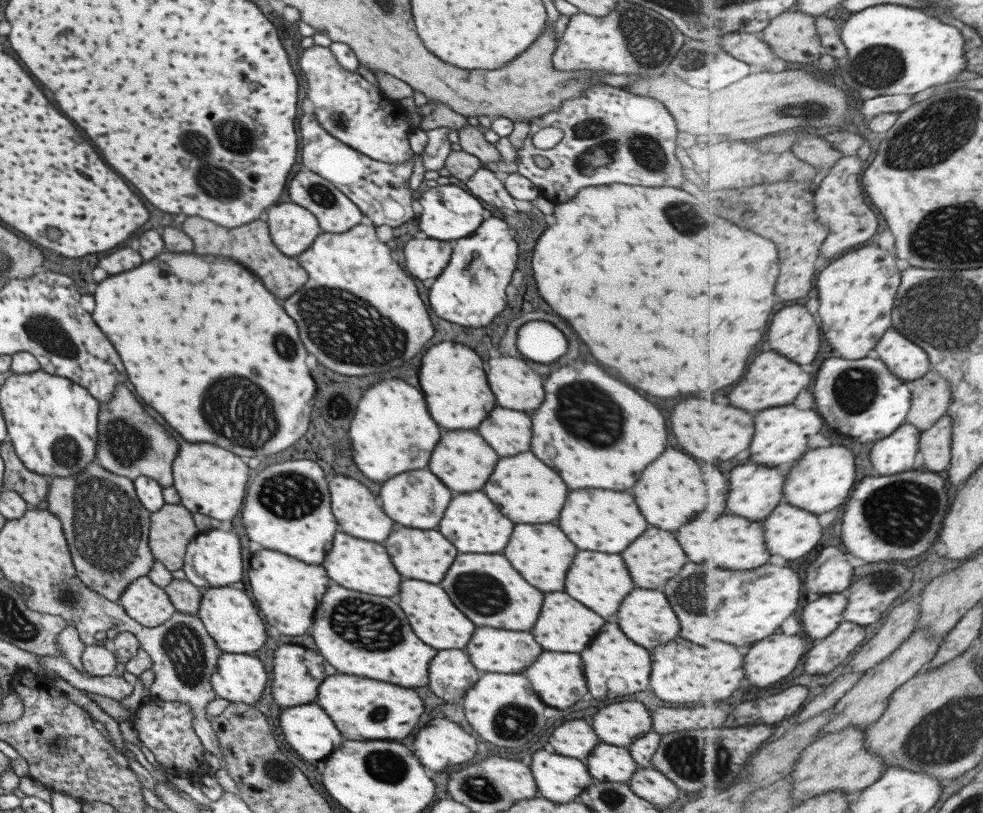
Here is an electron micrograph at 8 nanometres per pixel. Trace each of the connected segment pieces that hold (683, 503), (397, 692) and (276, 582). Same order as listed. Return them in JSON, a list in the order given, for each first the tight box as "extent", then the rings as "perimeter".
[{"extent":[633,448,707,532],"perimeter":[[[667,448],[651,466],[647,466],[633,486],[633,500],[639,512],[643,514],[645,522],[669,532],[675,532],[689,518],[693,518],[697,512],[703,510],[703,504],[707,504],[701,502],[703,494],[707,492],[703,492],[699,466],[695,464],[693,458],[673,448]]]},{"extent":[317,674,423,740],"perimeter":[[[335,674],[319,684],[317,704],[329,714],[347,740],[399,740],[405,738],[423,714],[421,698],[407,688],[351,674]]]},{"extent":[247,550,329,636],"perimeter":[[[259,550],[249,560],[247,582],[253,590],[253,600],[265,620],[285,636],[301,636],[313,622],[313,610],[323,596],[329,578],[321,566],[307,566],[273,550]]]}]

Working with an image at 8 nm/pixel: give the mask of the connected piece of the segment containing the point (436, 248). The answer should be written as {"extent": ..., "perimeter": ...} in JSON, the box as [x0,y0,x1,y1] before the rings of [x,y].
{"extent":[403,238,451,280],"perimeter":[[[431,238],[409,240],[403,246],[403,254],[405,254],[407,272],[419,280],[427,280],[439,276],[441,270],[448,265],[451,244],[437,242]]]}

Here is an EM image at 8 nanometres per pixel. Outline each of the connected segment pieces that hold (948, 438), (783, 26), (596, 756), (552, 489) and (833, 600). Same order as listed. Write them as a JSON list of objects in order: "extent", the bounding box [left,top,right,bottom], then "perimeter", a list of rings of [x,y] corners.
[{"extent":[921,414,953,473],"perimeter":[[[949,414],[938,420],[930,430],[921,435],[921,454],[923,467],[934,473],[948,470],[948,466],[952,464],[952,444],[953,444],[953,417]]]},{"extent":[760,10,825,64],"perimeter":[[[799,10],[773,18],[760,35],[785,61],[811,64],[825,54],[816,17]]]},{"extent":[587,744,638,782],"perimeter":[[[597,744],[587,760],[587,770],[593,778],[601,782],[628,782],[638,768],[625,748],[611,744]]]},{"extent":[483,452,567,524],"perimeter":[[[525,452],[509,458],[499,458],[493,474],[483,486],[483,494],[495,506],[499,506],[501,514],[505,514],[513,524],[545,524],[557,520],[567,496],[567,488],[549,466],[537,460],[531,452]]]},{"extent":[803,594,848,638],"perimeter":[[[829,594],[821,600],[809,602],[803,610],[803,626],[813,638],[827,638],[840,628],[848,604],[845,594]]]}]

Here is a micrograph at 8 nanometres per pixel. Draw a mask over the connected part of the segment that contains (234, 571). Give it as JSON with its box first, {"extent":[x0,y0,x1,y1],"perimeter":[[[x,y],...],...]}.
{"extent":[180,529,243,589],"perimeter":[[[209,529],[199,532],[188,542],[180,569],[183,570],[185,578],[198,589],[239,585],[243,570],[239,556],[239,540],[235,532]]]}

